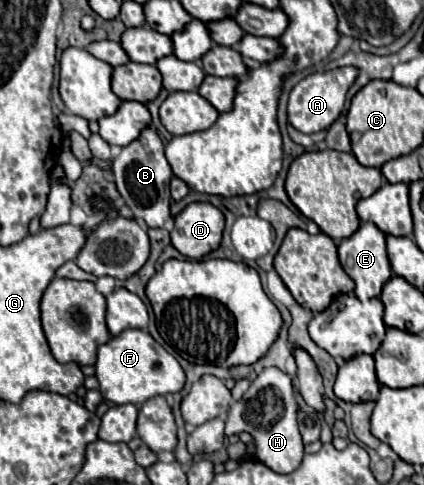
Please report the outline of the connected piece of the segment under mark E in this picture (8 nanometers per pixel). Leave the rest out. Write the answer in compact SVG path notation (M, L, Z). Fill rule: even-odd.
M361 223L361 227L349 239L341 241L339 261L345 273L355 281L355 295L359 301L369 301L373 297L379 297L383 285L393 277L385 247L385 235L373 223Z

